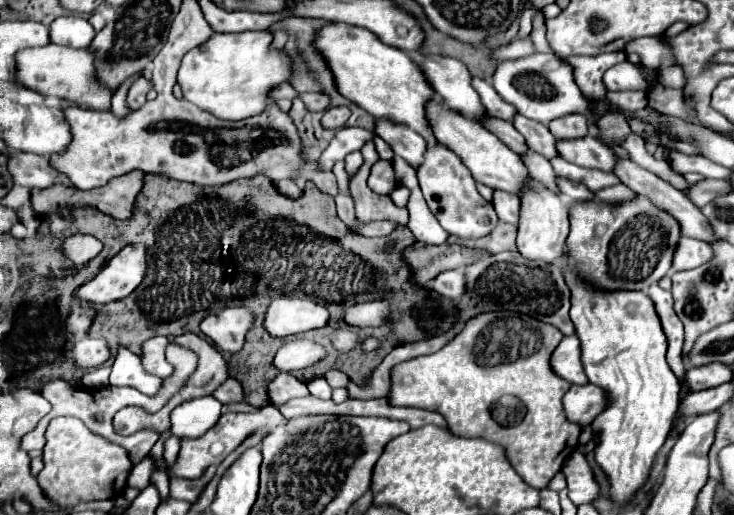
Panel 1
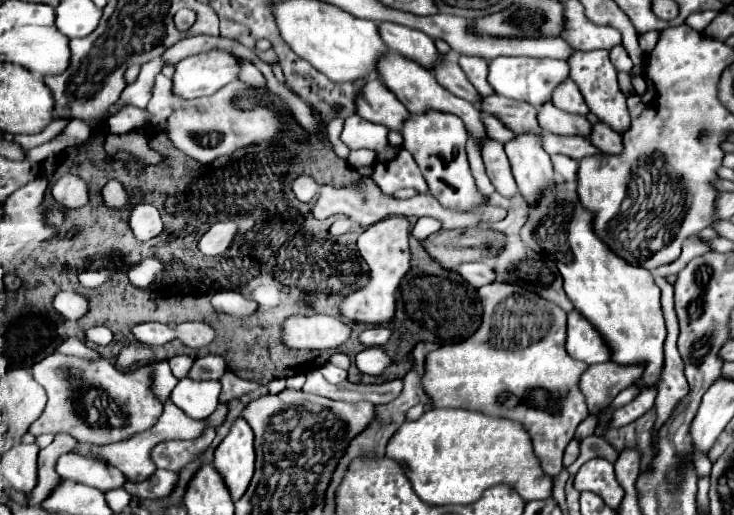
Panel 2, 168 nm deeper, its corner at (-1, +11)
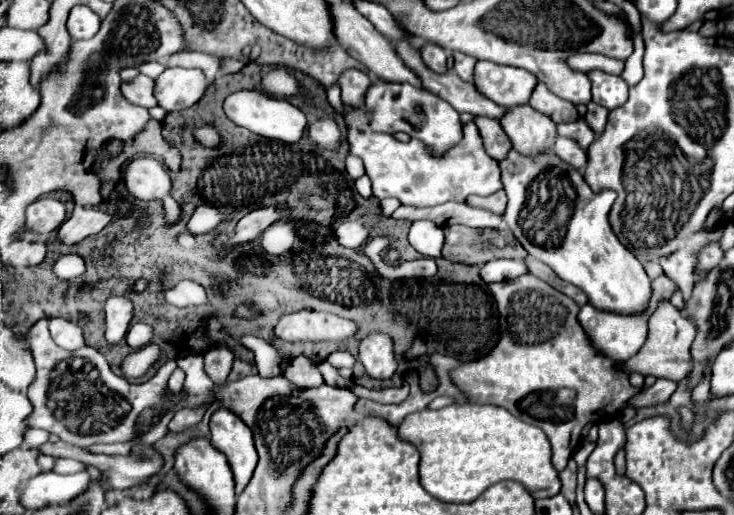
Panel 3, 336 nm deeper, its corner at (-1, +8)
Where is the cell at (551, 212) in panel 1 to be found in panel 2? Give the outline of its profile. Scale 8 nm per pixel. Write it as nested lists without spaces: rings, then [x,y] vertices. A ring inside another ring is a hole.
[[[519,133],[505,143],[505,151],[521,195],[533,205],[539,199],[539,189],[545,189],[555,181],[551,159],[543,149],[543,135]]]

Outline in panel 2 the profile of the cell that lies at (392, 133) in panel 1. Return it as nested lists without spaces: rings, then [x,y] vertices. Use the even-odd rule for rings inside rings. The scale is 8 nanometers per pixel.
[[[369,79],[355,97],[357,115],[379,125],[387,125],[391,131],[401,131],[403,117],[407,117],[405,105],[383,85],[379,79]]]

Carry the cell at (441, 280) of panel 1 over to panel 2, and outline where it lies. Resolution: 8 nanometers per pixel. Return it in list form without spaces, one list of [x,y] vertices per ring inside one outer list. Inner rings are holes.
[[[463,263],[459,265],[459,275],[471,281],[471,285],[475,287],[483,287],[495,281],[495,271],[487,263]]]

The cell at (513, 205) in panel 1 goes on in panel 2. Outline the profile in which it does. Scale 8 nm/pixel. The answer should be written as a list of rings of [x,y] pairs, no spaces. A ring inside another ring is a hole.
[[[487,137],[483,141],[481,155],[483,155],[485,167],[487,167],[487,175],[491,177],[497,193],[501,193],[505,197],[513,197],[517,193],[517,185],[515,185],[515,179],[511,173],[509,159],[507,159],[505,149],[503,149],[503,143]]]

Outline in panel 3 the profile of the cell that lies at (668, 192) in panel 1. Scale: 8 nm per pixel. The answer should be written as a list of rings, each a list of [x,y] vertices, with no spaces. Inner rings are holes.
[[[589,102],[587,104],[587,114],[585,114],[585,122],[591,126],[591,130],[597,134],[597,136],[601,136],[601,132],[605,130],[605,124],[607,124],[607,110],[603,108],[603,106],[599,106],[599,104],[595,104],[595,102]]]

